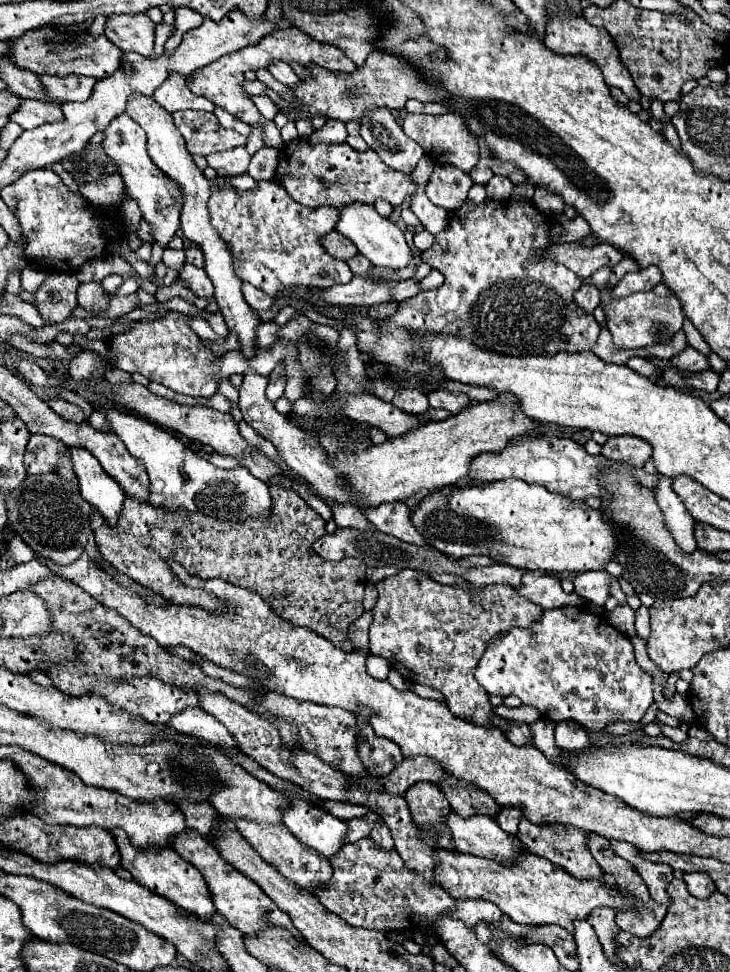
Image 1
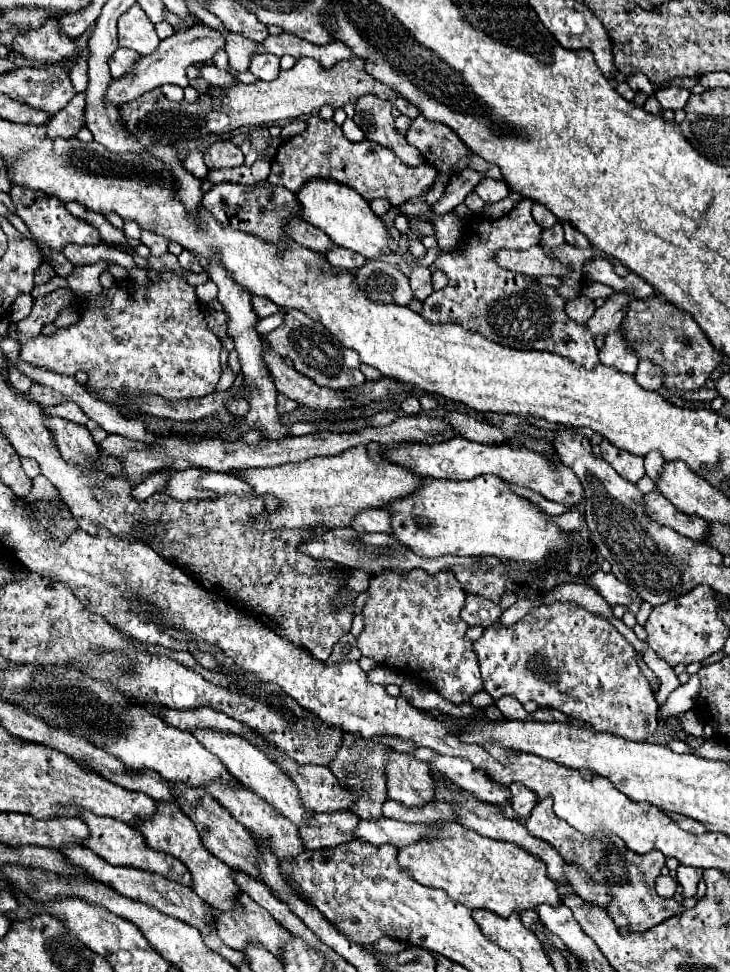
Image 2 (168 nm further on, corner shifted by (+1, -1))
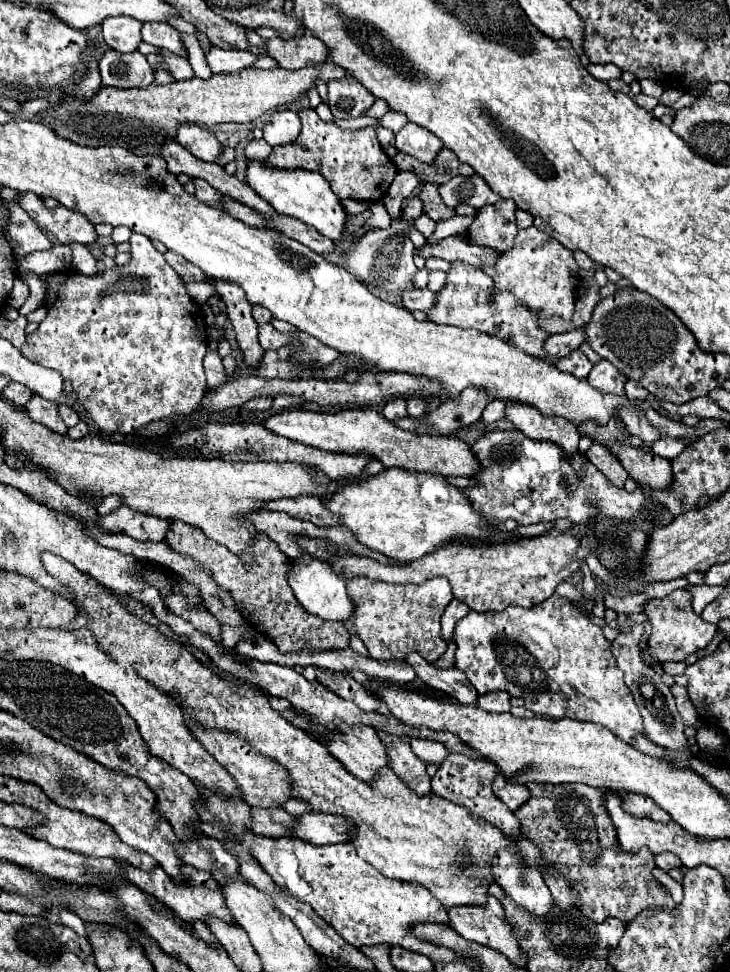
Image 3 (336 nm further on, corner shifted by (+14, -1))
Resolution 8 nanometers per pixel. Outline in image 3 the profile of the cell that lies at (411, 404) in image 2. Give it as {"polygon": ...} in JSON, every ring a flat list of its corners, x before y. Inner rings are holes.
{"polygon":[[392,398,386,402,382,414,388,420,396,420,396,418,406,418,406,400,404,398]]}

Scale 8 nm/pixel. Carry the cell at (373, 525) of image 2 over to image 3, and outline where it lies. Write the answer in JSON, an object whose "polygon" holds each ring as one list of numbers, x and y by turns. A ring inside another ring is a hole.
{"polygon":[[298,496,298,498,280,498,268,502,268,510,280,510,300,520,310,520,316,526,340,526,342,520,334,516,326,504,316,496]]}

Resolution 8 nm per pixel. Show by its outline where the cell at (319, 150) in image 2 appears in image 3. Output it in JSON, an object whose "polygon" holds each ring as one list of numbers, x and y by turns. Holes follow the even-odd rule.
{"polygon":[[312,108,300,110,298,116,302,122,302,130,298,138,290,144,272,148,272,154,266,160,270,168,278,168,278,170,302,168,302,170,320,172,330,182,334,194,340,200,352,198,364,202,378,202,384,198,392,180,398,174,398,168,382,150,376,138,376,126,368,126,354,132,342,130,334,122,320,120]]}

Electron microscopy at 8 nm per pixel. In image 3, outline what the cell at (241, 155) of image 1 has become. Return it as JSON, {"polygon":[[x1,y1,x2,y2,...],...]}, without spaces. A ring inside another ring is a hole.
{"polygon":[[186,124,184,128,180,128,176,142,204,162,218,162,224,152,224,146,214,138,214,134,194,124]]}

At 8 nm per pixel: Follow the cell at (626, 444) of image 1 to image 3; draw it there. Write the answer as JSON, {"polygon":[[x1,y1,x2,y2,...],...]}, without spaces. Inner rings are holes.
{"polygon":[[594,442,590,446,590,450,586,452,586,458,614,484,614,486,624,486,626,478,628,478,628,472,624,470,622,462,612,454,612,450,604,448,602,444]]}

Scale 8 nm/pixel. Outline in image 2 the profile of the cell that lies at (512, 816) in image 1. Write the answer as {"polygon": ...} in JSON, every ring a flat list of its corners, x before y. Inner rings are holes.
{"polygon":[[511,784,509,786,511,794,513,794,513,810,517,812,517,816,521,820,529,818,533,806,537,804,537,796,533,796,533,792,529,792,529,788,525,788,523,784]]}

